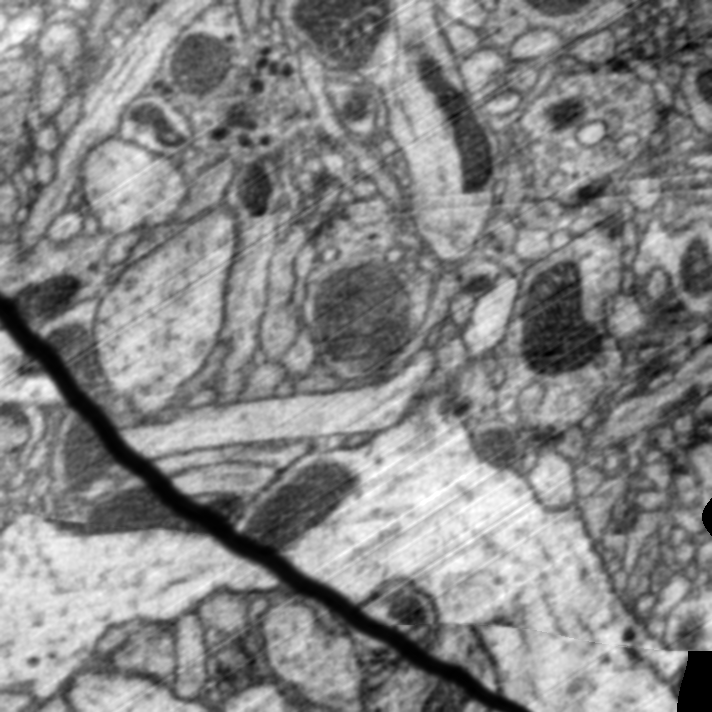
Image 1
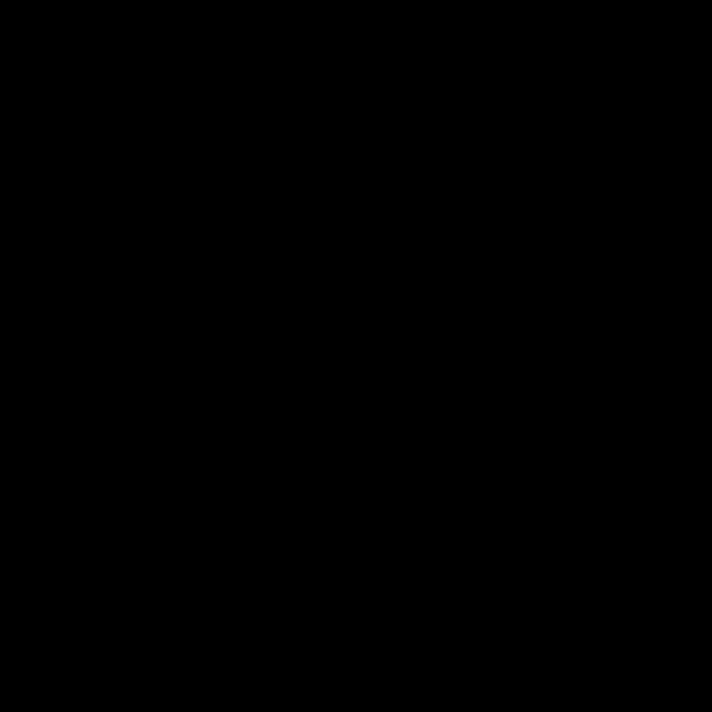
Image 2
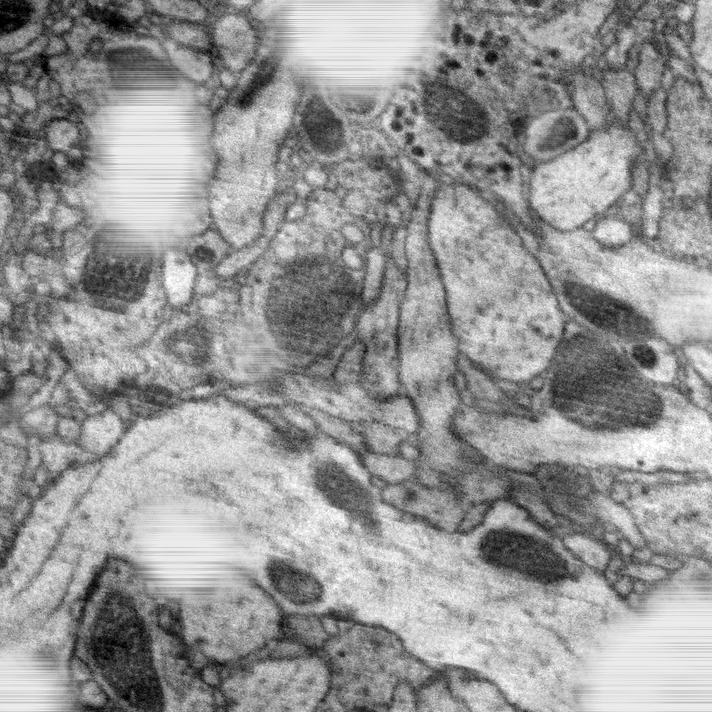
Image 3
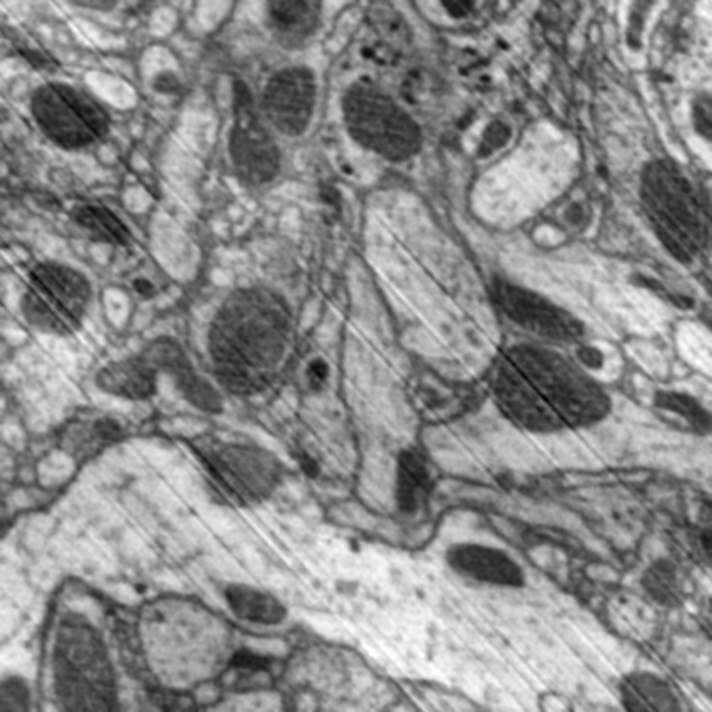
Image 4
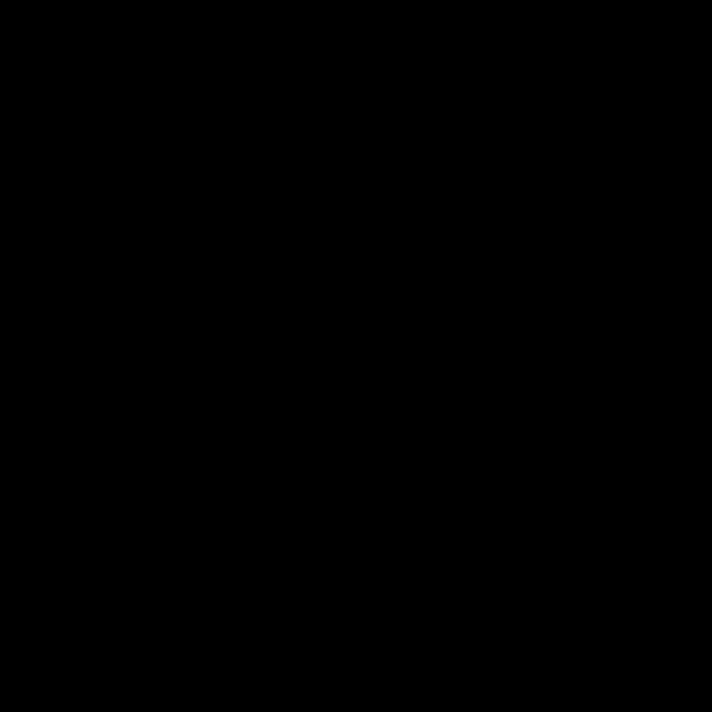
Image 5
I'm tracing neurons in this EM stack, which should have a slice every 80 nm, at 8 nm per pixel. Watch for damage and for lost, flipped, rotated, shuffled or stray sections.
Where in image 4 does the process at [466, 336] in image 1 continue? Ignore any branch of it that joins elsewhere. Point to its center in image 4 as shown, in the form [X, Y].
[118, 304]

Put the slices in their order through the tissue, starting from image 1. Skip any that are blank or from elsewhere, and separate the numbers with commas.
1, 3, 4

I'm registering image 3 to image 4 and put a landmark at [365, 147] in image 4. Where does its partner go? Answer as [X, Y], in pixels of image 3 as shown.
[434, 130]

